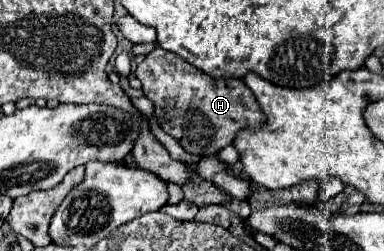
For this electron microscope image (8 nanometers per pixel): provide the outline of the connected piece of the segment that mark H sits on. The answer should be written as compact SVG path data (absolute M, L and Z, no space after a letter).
M155 46L145 60L137 66L135 76L143 84L145 96L155 104L155 118L163 132L171 134L187 152L201 154L201 156L213 156L219 148L233 142L235 134L241 128L257 128L265 120L255 96L247 88L247 84L241 78L213 78L201 70L197 70L193 64L181 60L181 56L163 50L161 46Z

